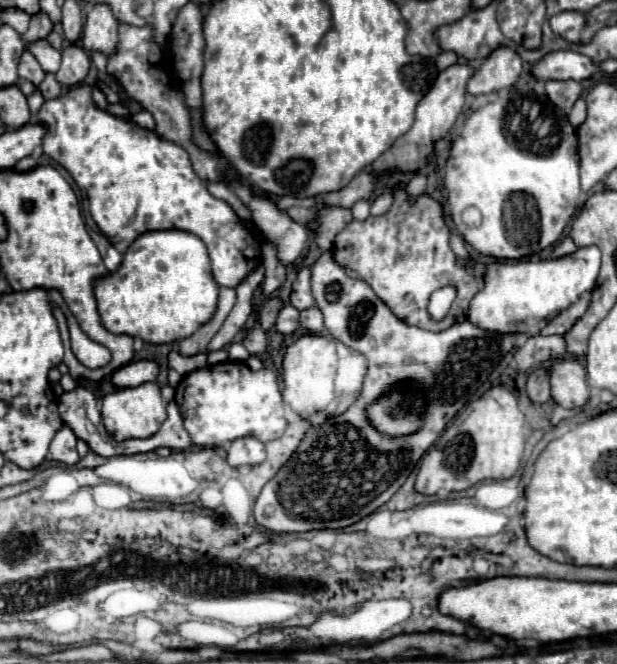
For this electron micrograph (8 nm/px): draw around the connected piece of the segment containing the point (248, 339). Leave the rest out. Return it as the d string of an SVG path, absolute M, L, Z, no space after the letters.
M255 326L245 338L243 338L243 346L251 352L251 354L263 354L269 350L269 340L267 340L267 334Z

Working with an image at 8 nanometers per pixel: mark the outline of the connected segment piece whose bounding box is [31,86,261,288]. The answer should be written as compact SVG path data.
M75 86L65 96L47 100L41 110L31 118L31 122L41 122L45 126L43 152L51 156L57 164L61 164L77 182L77 186L85 192L93 220L121 254L143 232L175 228L195 234L205 242L211 258L213 278L219 286L235 288L249 272L255 270L261 258L257 254L257 248L251 248L251 232L243 226L241 218L227 202L217 200L207 192L203 180L193 172L187 152L173 142L161 140L155 132L133 124L133 120L129 118L117 118L107 110L97 108L91 100L91 86Z

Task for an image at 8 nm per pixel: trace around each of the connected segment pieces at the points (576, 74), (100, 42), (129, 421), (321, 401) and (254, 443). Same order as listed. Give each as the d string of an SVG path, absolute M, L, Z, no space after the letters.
M561 50L547 54L533 66L537 80L585 80L599 70L599 64L585 54L573 50Z
M95 4L87 16L81 44L89 52L101 52L105 56L115 54L119 42L119 22L115 20L107 4Z
M145 382L135 388L121 388L107 394L101 402L101 416L103 416L103 424L107 432L121 442L127 438L153 436L163 424L167 412L165 412L165 402L161 400L161 394L159 394L159 386L155 382Z
M305 334L293 342L283 360L283 402L295 414L321 414L335 400L335 346L329 334Z
M237 438L227 446L227 462L235 468L255 466L265 460L265 446L255 438Z

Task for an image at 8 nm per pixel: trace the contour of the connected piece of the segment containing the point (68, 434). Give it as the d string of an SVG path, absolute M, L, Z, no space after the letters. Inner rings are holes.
M63 426L55 434L55 438L53 438L53 442L49 446L47 458L49 460L55 460L55 462L61 462L61 464L67 464L67 466L77 464L79 454L75 450L75 442L77 442L77 438L75 438L73 430L69 430L69 426Z

